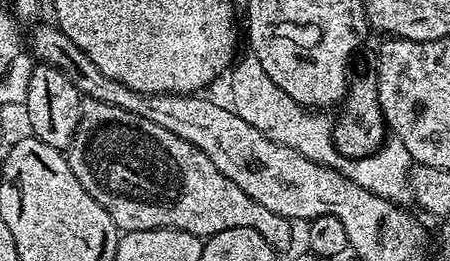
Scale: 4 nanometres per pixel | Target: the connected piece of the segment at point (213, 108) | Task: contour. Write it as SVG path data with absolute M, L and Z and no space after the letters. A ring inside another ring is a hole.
M54 23L39 25L32 33L30 31L29 52L36 62L49 67L57 67L57 71L61 71L61 75L65 75L65 79L69 79L69 83L73 83L73 87L77 87L80 97L97 103L109 103L109 107L121 107L121 111L129 111L129 115L141 115L141 119L149 119L149 123L157 123L157 127L165 127L165 131L173 131L173 135L177 135L177 139L185 139L185 143L193 143L193 147L202 151L211 160L213 167L217 167L217 171L221 171L221 175L233 179L233 183L237 183L237 187L241 187L241 191L245 191L245 195L249 195L254 201L261 203L261 207L271 207L274 213L286 217L292 222L309 223L314 217L333 215L337 219L341 219L347 237L356 237L359 233L367 233L371 237L429 237L425 226L417 218L410 217L403 210L402 204L387 201L385 198L369 192L365 187L350 181L346 172L340 171L338 168L318 165L313 159L305 159L305 155L293 151L293 147L285 147L281 143L261 135L261 131L257 131L257 127L249 127L249 123L245 123L245 119L241 119L241 115L237 115L235 110L226 104L223 104L224 106L218 105L217 102L203 97L207 95L138 93L125 87L123 83L117 83L115 79L109 79L109 75L105 75L101 71L101 67L97 67L97 63L93 63L93 59L89 59L89 55L85 55L85 51L81 51L81 47L77 47L77 43L73 43L73 39L69 39L69 35L62 33L58 25Z

